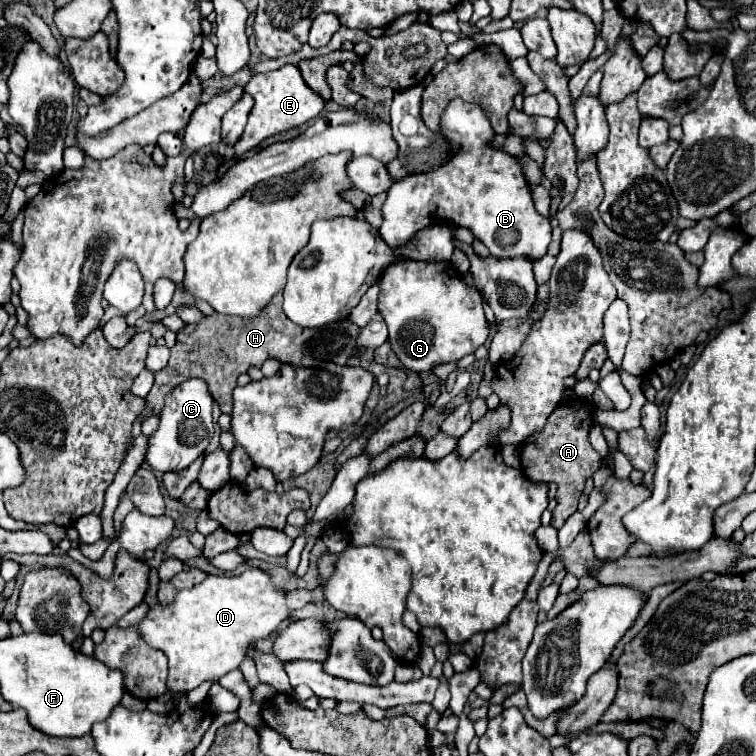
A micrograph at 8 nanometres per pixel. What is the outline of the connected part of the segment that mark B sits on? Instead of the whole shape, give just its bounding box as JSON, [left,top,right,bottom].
[379,98,551,260]

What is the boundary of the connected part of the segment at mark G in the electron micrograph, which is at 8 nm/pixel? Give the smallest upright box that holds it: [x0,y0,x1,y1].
[379,260,491,372]

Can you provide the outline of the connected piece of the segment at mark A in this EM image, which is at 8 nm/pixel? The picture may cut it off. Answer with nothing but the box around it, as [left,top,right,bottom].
[519,398,601,528]

